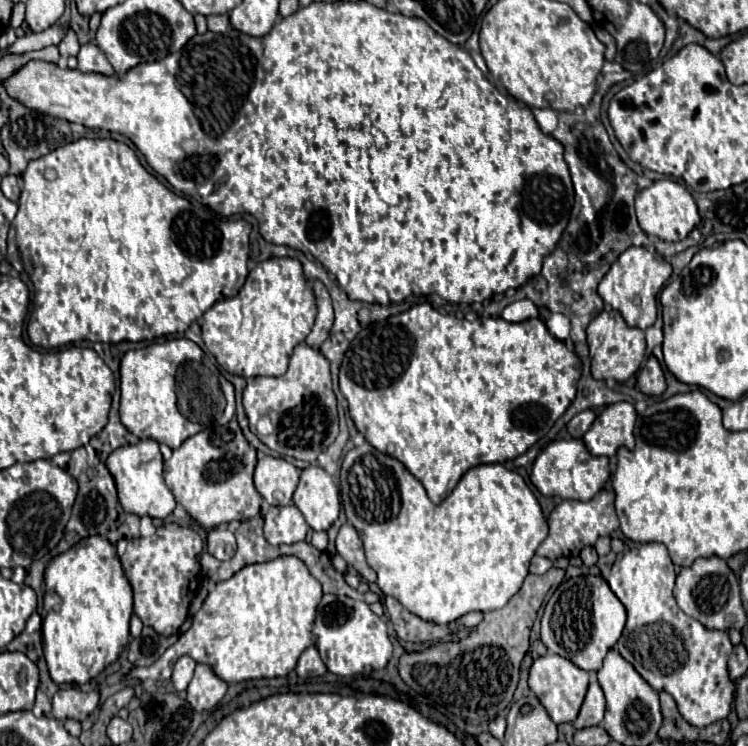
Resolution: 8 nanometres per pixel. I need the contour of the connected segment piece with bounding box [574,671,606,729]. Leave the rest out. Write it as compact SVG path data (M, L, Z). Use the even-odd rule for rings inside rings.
M592 671L590 673L590 687L588 687L586 699L582 703L582 709L578 713L578 719L574 721L574 727L584 729L584 727L600 725L604 711L606 711L606 697L602 693L602 687L598 685L598 675Z

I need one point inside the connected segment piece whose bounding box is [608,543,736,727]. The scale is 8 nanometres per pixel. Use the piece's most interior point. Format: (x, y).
(673, 652)

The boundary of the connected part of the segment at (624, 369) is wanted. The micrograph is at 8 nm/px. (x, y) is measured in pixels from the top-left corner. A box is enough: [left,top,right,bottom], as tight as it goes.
[588,309,646,383]

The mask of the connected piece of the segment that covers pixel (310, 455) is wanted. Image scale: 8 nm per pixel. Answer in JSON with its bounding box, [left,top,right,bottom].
[242,343,338,461]

